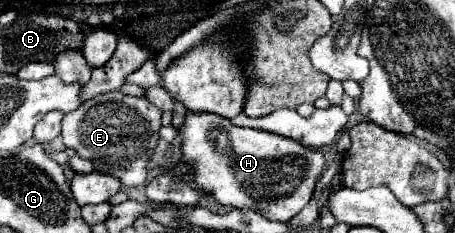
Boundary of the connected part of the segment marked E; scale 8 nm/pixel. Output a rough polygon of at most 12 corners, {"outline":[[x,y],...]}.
{"outline":[[112,90],[62,120],[66,148],[146,182],[160,108]]}

